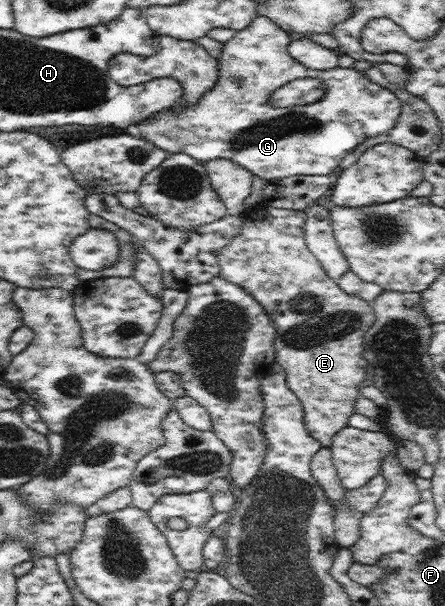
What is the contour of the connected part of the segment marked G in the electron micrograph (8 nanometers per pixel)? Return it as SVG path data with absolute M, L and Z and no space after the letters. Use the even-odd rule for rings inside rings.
M266 16L253 17L251 24L226 42L218 60L218 79L213 88L202 94L201 100L185 110L165 110L138 123L141 136L161 150L185 153L195 160L231 160L267 181L288 176L311 174L335 176L340 162L353 152L355 146L371 136L388 133L402 112L401 100L390 89L372 82L365 73L353 67L313 70L295 60L289 52L292 39L274 20ZM296 78L321 79L326 84L326 95L317 103L288 108L269 105L269 95Z

